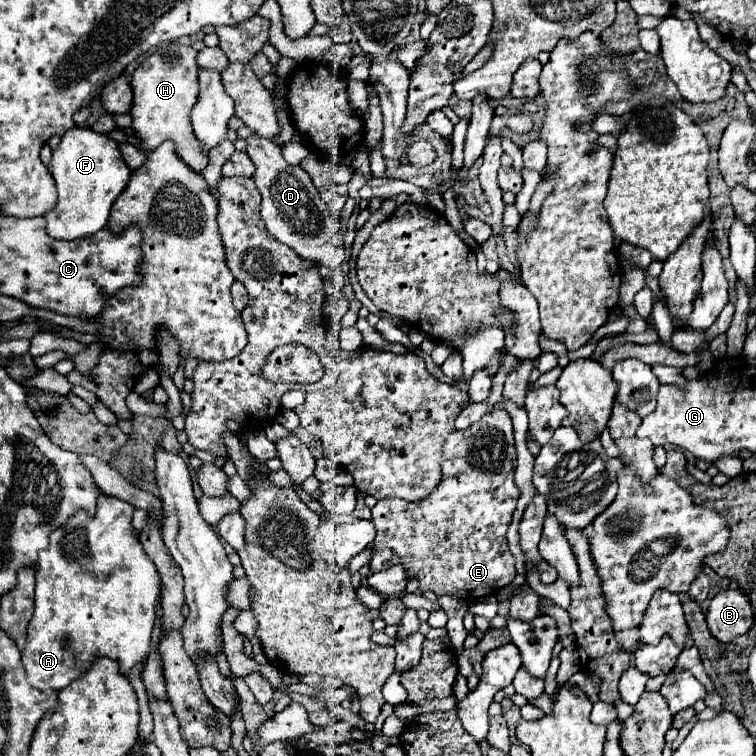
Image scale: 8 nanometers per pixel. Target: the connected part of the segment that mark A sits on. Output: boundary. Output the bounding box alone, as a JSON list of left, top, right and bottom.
[23,488,161,690]

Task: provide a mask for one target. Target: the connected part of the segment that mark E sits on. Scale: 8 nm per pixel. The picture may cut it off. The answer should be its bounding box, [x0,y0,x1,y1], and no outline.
[369,406,519,602]

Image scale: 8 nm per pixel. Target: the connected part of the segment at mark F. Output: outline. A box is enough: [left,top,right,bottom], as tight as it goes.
[47,126,133,240]

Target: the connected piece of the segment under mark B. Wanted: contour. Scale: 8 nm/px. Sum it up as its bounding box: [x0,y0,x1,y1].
[707,590,753,642]

